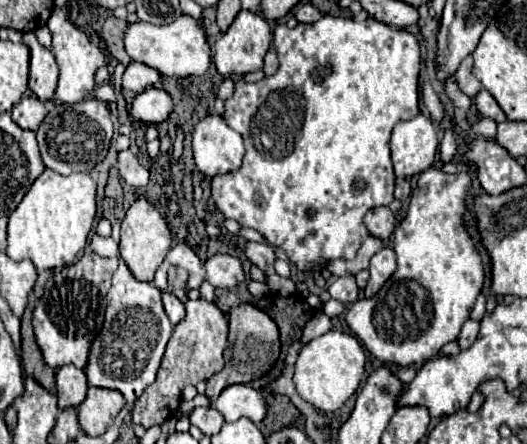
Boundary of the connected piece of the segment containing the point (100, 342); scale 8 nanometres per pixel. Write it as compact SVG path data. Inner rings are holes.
M120 259L120 265L112 275L112 287L108 291L106 321L90 349L90 359L86 365L88 385L118 389L126 397L130 409L142 391L156 379L156 371L172 329L174 327L164 313L162 291L154 283L138 281L130 273L128 265Z

